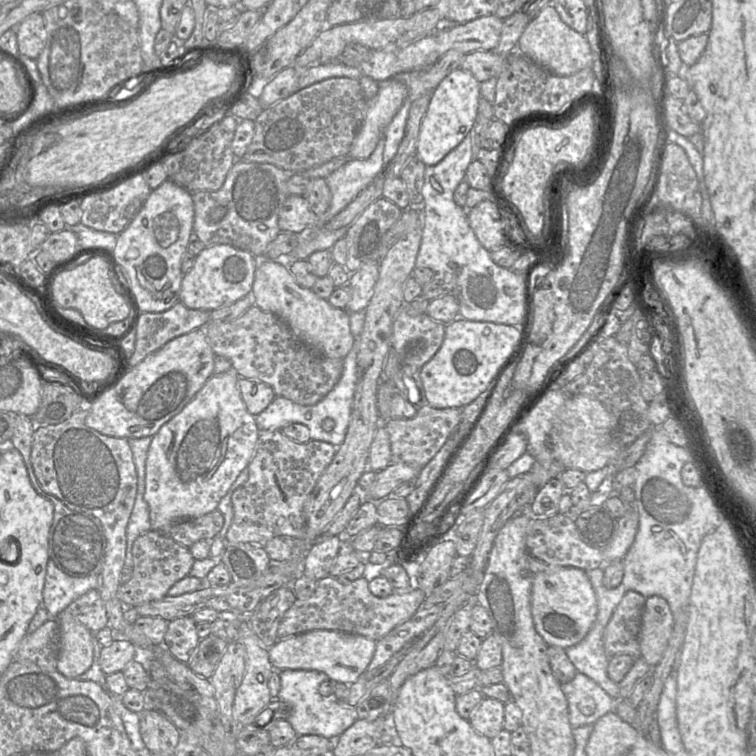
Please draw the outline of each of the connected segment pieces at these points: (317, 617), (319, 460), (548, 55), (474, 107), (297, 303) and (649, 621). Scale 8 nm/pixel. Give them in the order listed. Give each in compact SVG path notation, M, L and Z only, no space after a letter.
M328 576L316 581L314 593L306 599L296 599L285 612L277 630L277 638L313 630L330 630L362 635L374 641L388 634L397 625L412 617L427 595L419 588L398 589L380 598L369 590L369 581L359 578L350 584L341 584L336 577Z
M259 431L254 454L247 466L248 480L231 497L234 516L226 533L227 544L253 543L264 547L277 536L304 538L304 504L337 448L315 440L298 443L281 431Z
M552 5L543 8L532 18L519 38L517 51L550 73L569 76L592 67L593 55L585 35L566 25Z
M461 68L453 70L433 90L420 125L415 154L426 166L439 163L471 131L477 117L480 97L480 82Z
M259 259L250 296L255 306L281 318L299 341L327 358L344 359L354 346L350 313L333 307L311 289L300 286L287 266L270 259Z
M661 596L646 598L639 633L641 658L650 666L657 665L668 646L675 622L668 602Z

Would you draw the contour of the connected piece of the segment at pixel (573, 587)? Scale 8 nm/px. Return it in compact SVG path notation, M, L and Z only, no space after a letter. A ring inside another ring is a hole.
M555 567L533 574L531 613L536 631L548 646L566 649L578 644L592 628L598 612L593 586L584 570Z

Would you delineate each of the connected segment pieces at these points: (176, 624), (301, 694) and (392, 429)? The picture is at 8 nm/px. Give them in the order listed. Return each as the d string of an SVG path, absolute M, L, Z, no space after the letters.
M181 617L168 623L163 645L180 662L187 663L199 644L196 624L192 617Z
M276 670L279 673L281 687L277 698L289 707L287 721L298 736L318 735L327 739L338 739L359 718L356 707L347 705L335 698L325 698L319 694L322 682L330 680L322 672L312 670Z
M425 405L417 409L414 417L408 419L393 418L383 424L390 441L391 463L406 463L422 468L445 444L461 419L459 408L435 408Z

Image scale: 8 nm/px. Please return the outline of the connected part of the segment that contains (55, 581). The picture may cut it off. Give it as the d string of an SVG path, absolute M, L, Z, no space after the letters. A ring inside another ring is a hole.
M49 558L42 591L42 606L48 611L50 619L57 619L62 611L89 590L98 590L99 579L100 575L70 576Z

